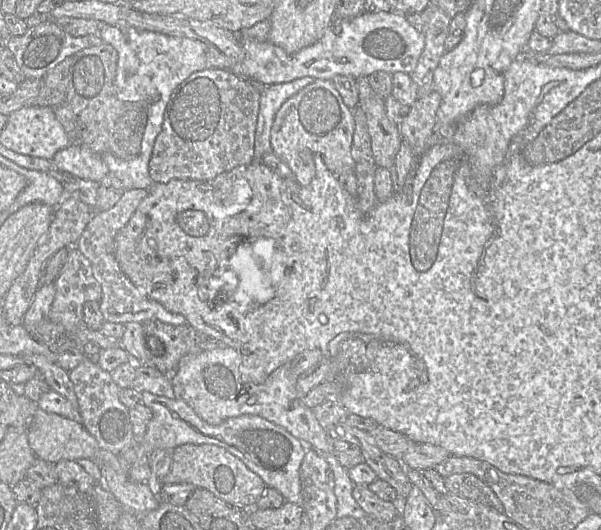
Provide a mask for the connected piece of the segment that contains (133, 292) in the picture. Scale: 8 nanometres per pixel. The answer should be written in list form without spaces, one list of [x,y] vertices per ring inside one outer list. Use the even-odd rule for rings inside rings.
[[[148,189],[126,190],[111,209],[94,212],[75,247],[90,261],[92,273],[101,285],[102,297],[99,308],[105,322],[125,324],[159,320],[171,325],[185,325],[187,320],[184,316],[168,311],[137,288],[121,270],[115,257],[115,236],[129,222],[141,201],[146,197],[148,193],[146,190]]]

